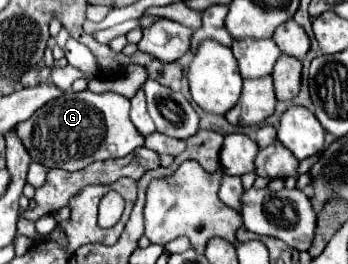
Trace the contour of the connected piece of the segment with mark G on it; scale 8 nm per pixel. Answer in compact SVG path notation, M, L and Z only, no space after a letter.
M66 91L58 99L46 103L42 109L38 109L28 121L16 125L18 137L26 145L30 157L48 169L64 169L64 171L78 171L84 169L86 165L94 161L104 161L104 159L116 159L116 157L126 157L134 149L144 145L144 137L138 133L138 129L132 125L130 117L130 101L118 93L92 93L92 91Z

